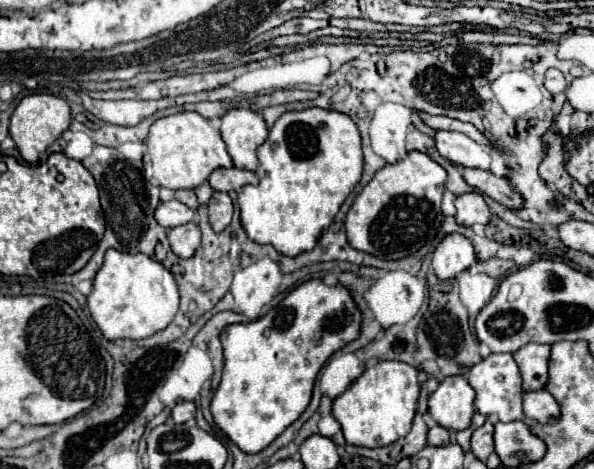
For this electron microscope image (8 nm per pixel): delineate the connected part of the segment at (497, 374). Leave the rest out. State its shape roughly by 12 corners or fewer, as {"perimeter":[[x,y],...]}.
{"perimeter":[[512,354],[470,368],[474,408],[522,420],[522,378]]}

